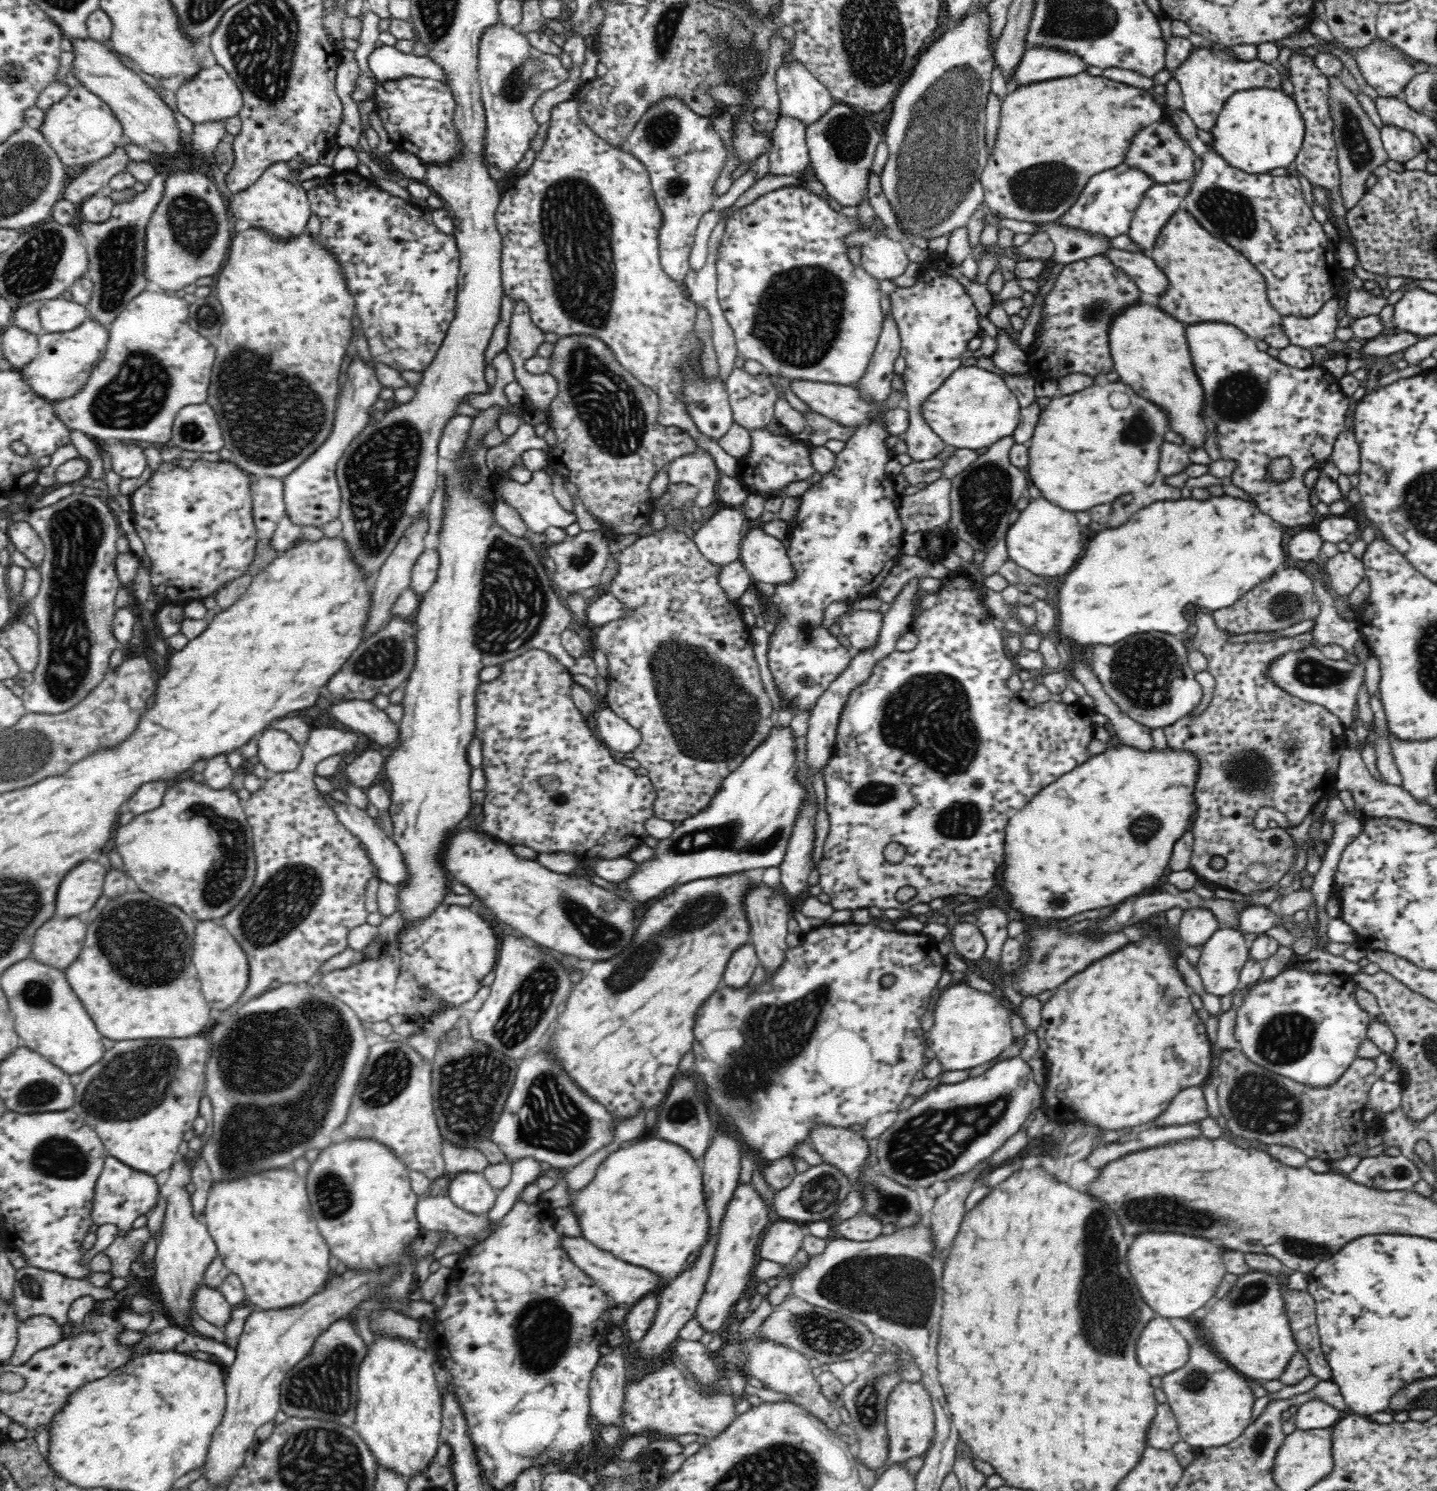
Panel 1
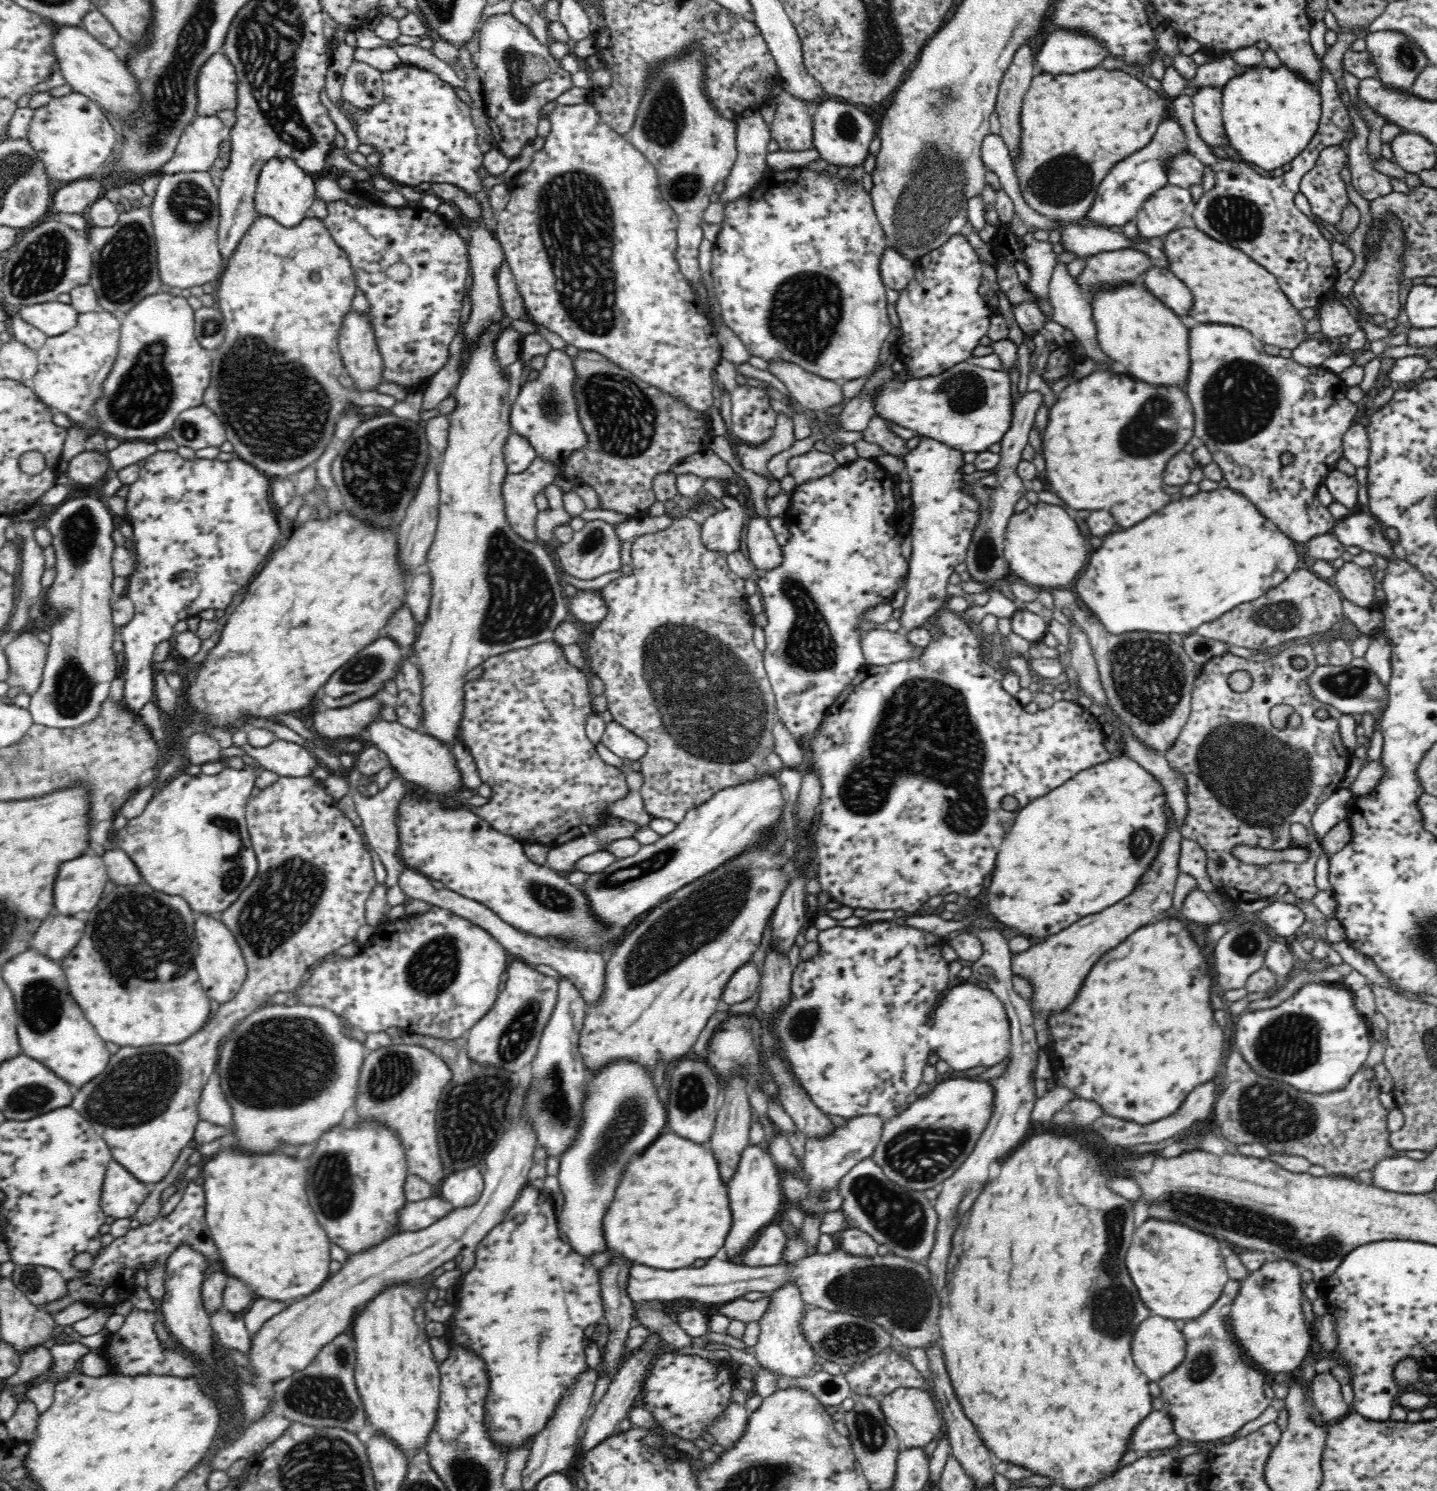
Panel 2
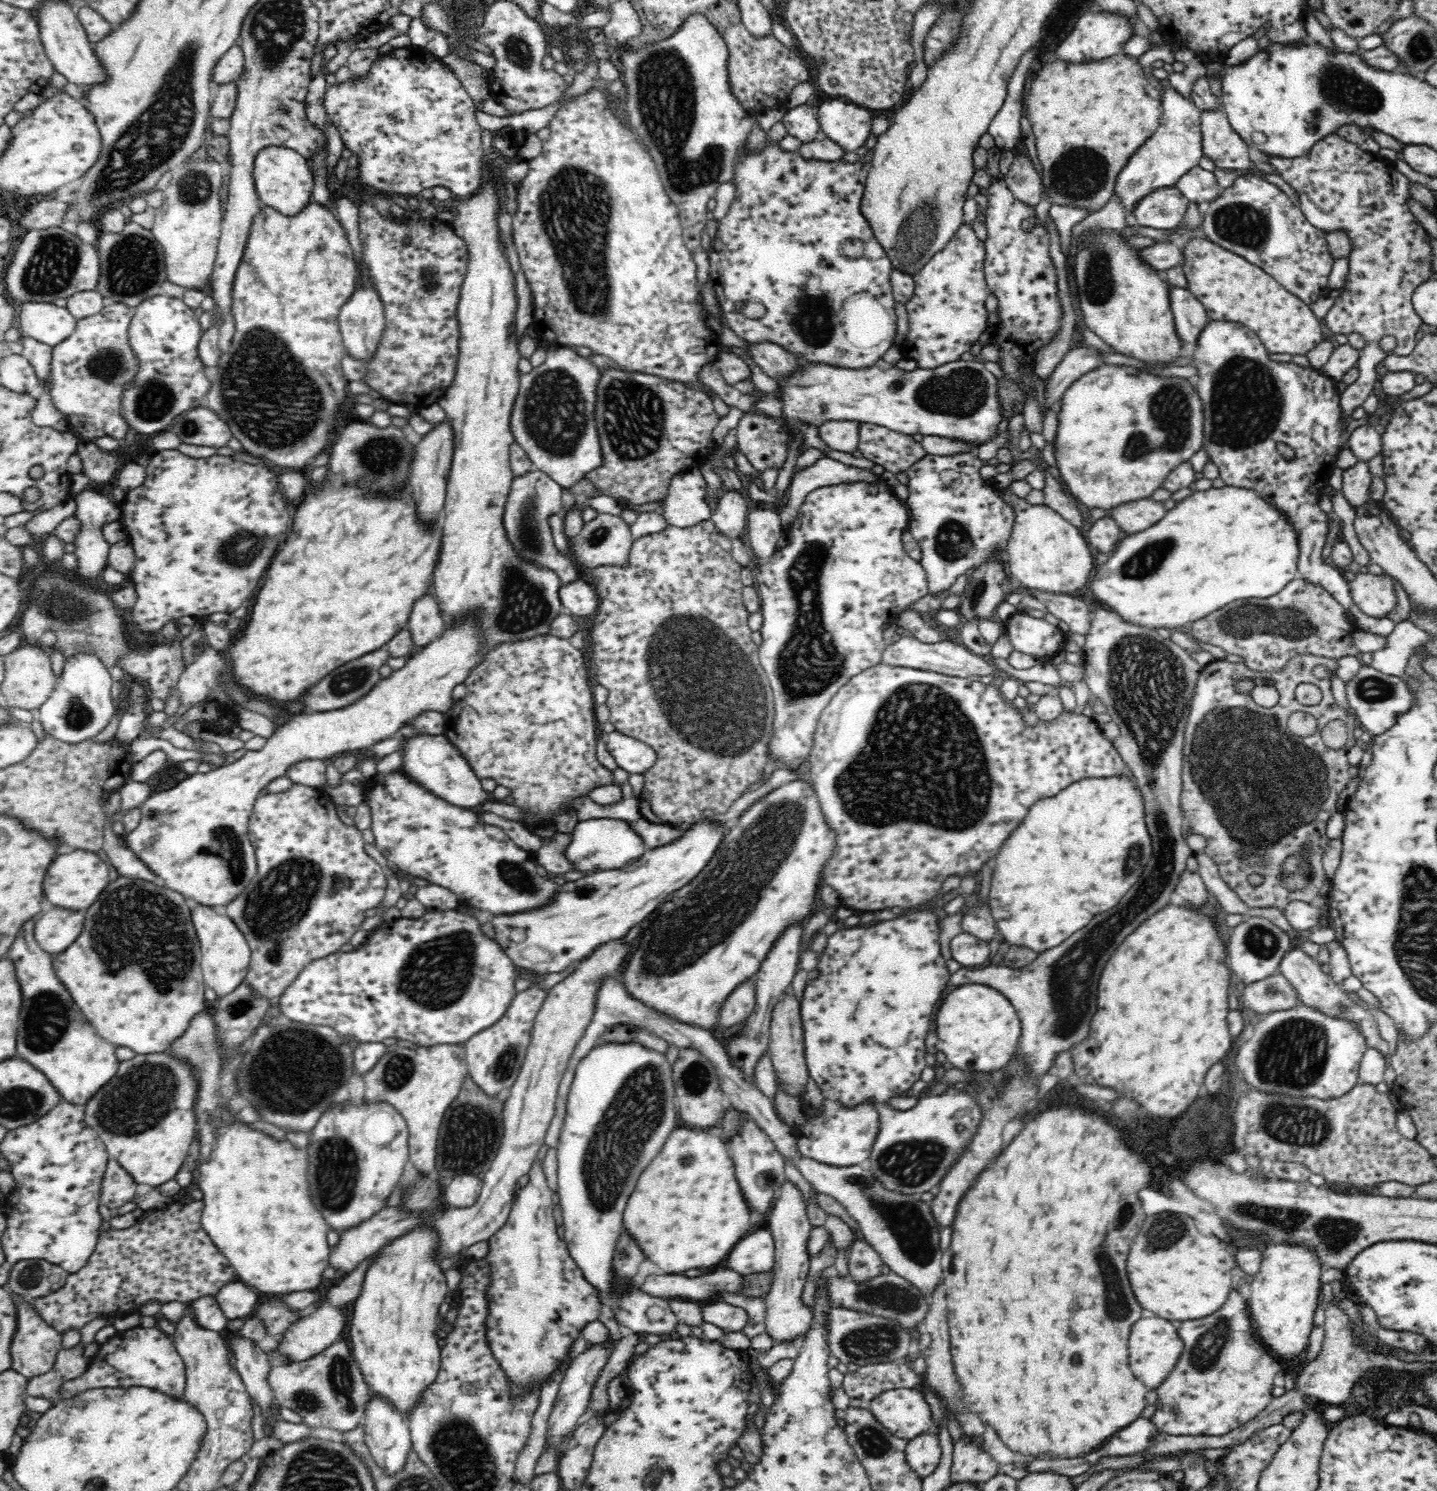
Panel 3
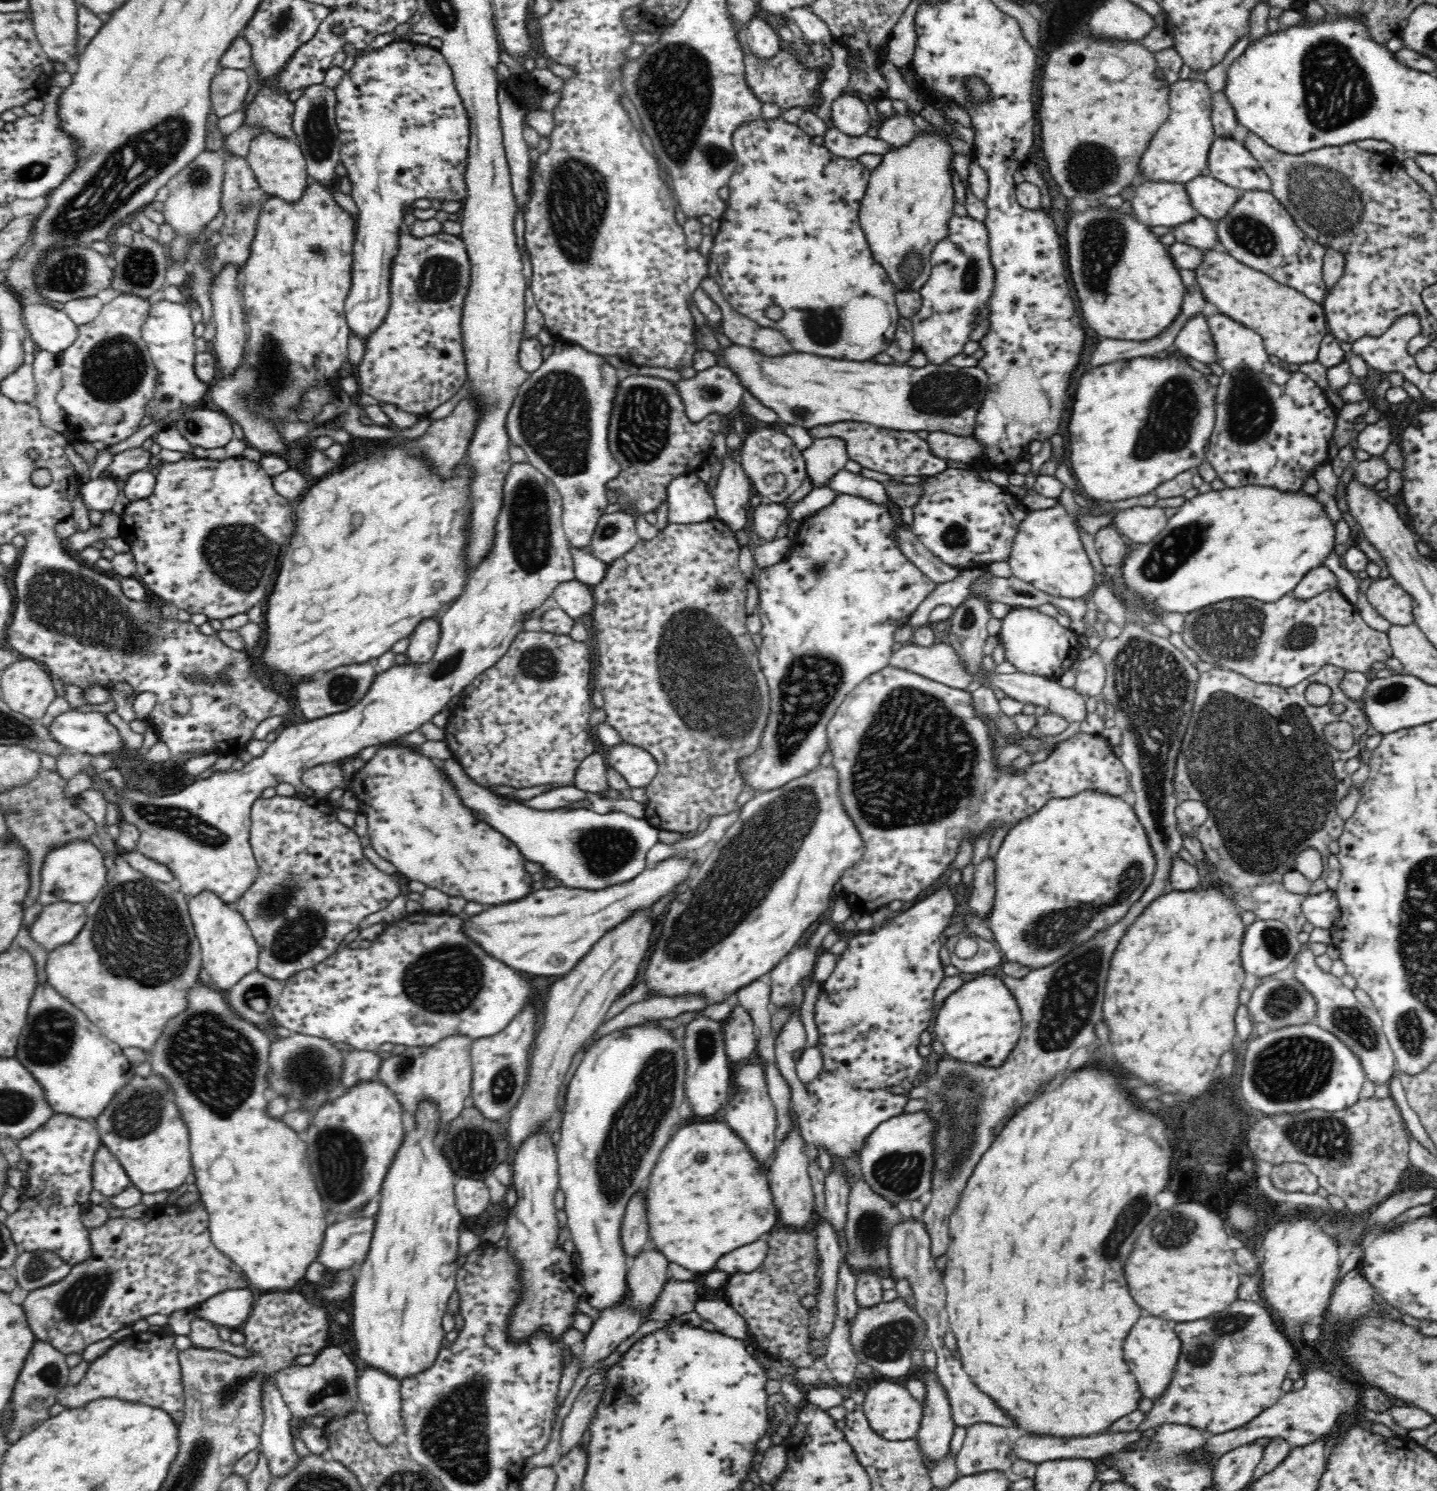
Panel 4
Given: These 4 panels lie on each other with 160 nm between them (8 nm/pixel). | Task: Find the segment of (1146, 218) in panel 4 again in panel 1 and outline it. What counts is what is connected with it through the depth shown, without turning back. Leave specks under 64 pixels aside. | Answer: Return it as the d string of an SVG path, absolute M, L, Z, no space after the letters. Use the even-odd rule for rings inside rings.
M1188 179L1170 184L1155 183L1147 190L1135 210L1128 232L1142 250L1149 252L1153 248L1162 228L1184 207L1192 185L1192 179Z

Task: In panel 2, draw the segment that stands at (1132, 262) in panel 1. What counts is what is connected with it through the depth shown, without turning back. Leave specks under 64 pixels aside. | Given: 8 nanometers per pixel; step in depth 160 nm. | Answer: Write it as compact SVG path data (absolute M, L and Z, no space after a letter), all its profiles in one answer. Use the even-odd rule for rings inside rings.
M1154 265L1141 278L1143 285L1180 318L1191 316L1194 298L1186 284L1170 270Z

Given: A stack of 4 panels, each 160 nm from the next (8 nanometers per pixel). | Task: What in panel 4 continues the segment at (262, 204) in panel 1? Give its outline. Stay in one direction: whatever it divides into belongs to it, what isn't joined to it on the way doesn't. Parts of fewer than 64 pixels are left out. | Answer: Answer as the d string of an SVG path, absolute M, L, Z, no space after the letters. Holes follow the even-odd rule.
M265 131L251 141L249 150L248 163L265 194L268 194L269 197L283 198L288 202L296 202L302 198L311 179L307 171L306 160L295 139Z

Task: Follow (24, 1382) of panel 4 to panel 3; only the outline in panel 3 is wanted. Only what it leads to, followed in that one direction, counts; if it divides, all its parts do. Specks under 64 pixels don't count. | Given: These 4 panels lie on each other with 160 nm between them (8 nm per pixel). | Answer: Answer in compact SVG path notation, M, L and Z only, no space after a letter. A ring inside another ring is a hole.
M24 1302L17 1307L17 1321L17 1333L10 1347L13 1360L11 1368L22 1373L28 1381L53 1371L58 1351L62 1349L62 1335L42 1321L38 1313L34 1313L30 1303Z

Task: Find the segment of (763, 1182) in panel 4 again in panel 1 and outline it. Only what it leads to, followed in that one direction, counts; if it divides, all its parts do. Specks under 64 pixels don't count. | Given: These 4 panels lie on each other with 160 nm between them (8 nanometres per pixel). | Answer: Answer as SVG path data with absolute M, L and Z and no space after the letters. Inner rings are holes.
M652 1133L638 1142L630 1143L618 1151L613 1152L599 1166L594 1180L583 1190L578 1191L576 1195L572 1196L571 1206L573 1206L573 1211L577 1214L579 1222L581 1222L583 1237L592 1242L594 1246L612 1252L616 1258L620 1258L620 1260L624 1260L624 1262L628 1262L628 1264L644 1266L644 1268L648 1268L648 1270L660 1274L665 1280L677 1277L678 1274L684 1270L686 1258L688 1258L692 1252L702 1250L704 1244L708 1242L710 1216L708 1216L708 1210L706 1210L706 1198L704 1198L704 1186L702 1186L702 1170L702 1161L694 1160L688 1150L683 1146L662 1140Z

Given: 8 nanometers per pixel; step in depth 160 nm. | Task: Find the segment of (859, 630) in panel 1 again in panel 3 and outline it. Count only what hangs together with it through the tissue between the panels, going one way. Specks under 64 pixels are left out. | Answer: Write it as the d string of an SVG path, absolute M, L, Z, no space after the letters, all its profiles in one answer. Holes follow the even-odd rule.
M907 633L895 644L888 645L888 648L882 653L882 663L926 670L958 678L968 678L969 676L992 677L998 671L998 667L988 664L980 655L969 651L962 645L954 644L948 640L927 644L918 641Z

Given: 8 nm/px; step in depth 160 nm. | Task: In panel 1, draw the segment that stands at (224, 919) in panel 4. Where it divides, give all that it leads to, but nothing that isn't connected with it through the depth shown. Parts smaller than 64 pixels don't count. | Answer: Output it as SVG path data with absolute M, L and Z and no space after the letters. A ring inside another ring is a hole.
M212 920L196 924L194 940L194 966L196 966L201 988L212 1009L223 1012L231 1008L246 991L249 982L249 962L245 951L224 926L214 924Z

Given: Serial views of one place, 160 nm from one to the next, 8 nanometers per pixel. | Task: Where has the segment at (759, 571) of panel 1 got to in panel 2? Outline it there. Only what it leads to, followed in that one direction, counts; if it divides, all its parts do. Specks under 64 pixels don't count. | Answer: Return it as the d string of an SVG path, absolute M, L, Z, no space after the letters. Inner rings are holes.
M751 518L746 528L750 563L758 570L773 570L782 564L782 549L776 542L769 518Z

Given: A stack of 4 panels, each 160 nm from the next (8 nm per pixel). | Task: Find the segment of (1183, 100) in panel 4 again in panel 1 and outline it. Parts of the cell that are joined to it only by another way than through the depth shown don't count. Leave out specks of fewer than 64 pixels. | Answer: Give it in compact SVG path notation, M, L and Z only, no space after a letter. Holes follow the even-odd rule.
M1124 162L1114 169L1104 169L1090 177L1082 194L1058 220L1058 224L1067 224L1084 232L1100 234L1108 238L1116 238L1129 232L1135 210L1141 203L1147 190L1154 185L1155 180L1143 170L1130 167Z

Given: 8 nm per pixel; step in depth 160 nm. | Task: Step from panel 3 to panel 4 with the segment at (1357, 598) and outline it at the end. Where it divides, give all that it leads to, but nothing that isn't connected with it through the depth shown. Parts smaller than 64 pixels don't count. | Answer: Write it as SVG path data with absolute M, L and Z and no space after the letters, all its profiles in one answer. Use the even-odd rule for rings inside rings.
M1396 579L1373 580L1365 594L1370 604L1391 624L1406 626L1415 622L1413 599Z

